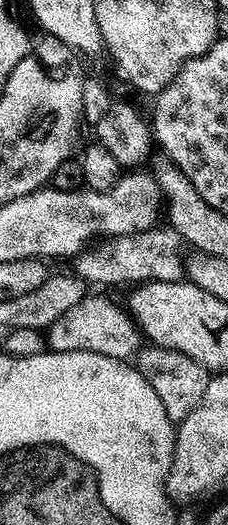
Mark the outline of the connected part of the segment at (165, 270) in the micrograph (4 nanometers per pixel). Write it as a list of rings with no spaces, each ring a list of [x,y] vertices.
[[[157,224],[152,230],[107,240],[85,250],[74,259],[74,273],[84,283],[96,282],[99,286],[134,288],[145,282],[181,282],[187,272],[188,250],[180,232],[171,225]]]

